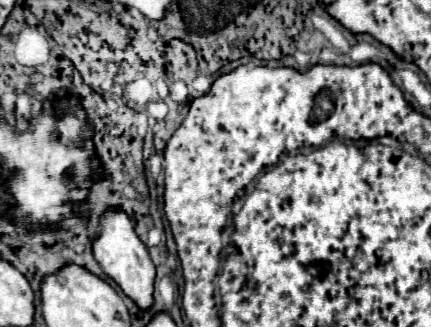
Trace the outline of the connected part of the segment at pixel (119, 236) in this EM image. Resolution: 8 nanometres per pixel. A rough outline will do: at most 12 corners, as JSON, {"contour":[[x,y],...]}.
{"contour":[[124,212],[102,216],[92,246],[138,308],[154,304],[156,266]]}

